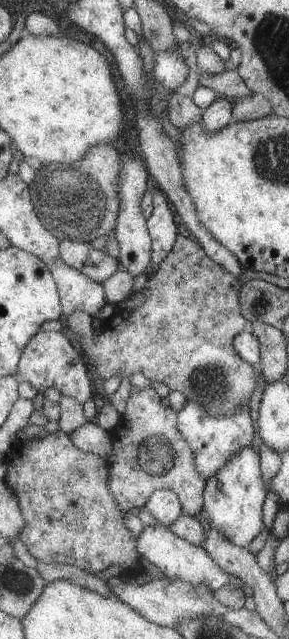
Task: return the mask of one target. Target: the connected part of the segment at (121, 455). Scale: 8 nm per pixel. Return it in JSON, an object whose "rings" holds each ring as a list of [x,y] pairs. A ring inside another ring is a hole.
{"rings":[[[131,386],[123,413],[110,432],[111,453],[107,457],[107,489],[122,512],[141,507],[155,489],[171,489],[177,495],[183,515],[199,519],[204,481],[195,471],[193,453],[176,428],[176,411],[161,405],[161,398],[151,388]]]}

